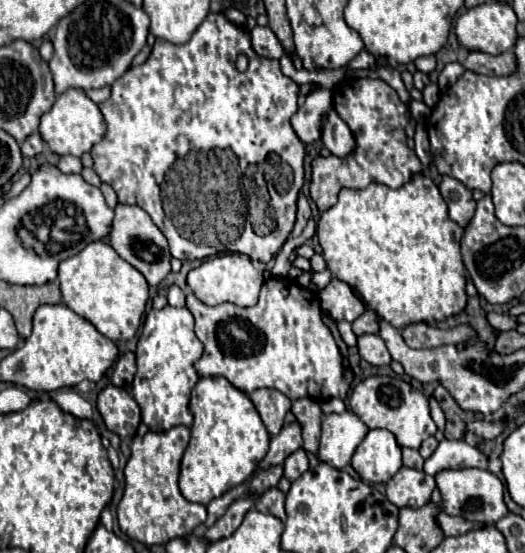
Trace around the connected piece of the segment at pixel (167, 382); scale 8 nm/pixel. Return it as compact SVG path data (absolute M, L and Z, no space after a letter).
M164 306L162 310L150 310L136 346L138 372L132 384L132 396L142 410L142 422L150 430L166 430L178 424L190 426L190 394L198 382L194 362L202 356L202 342L194 334L194 318L188 308Z

